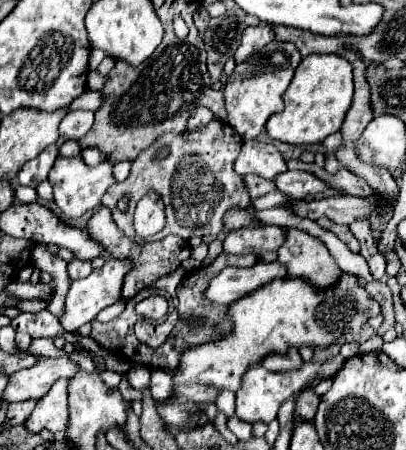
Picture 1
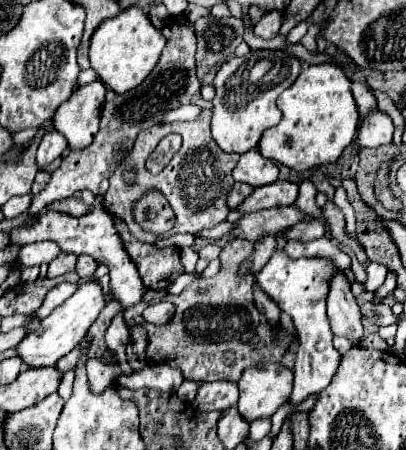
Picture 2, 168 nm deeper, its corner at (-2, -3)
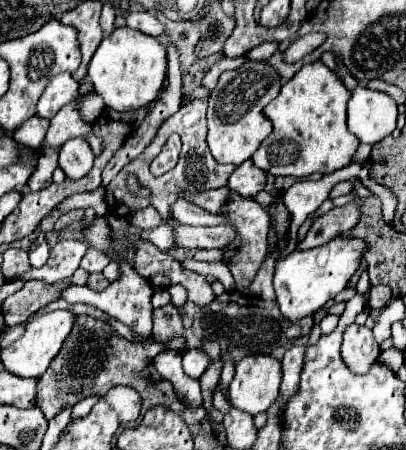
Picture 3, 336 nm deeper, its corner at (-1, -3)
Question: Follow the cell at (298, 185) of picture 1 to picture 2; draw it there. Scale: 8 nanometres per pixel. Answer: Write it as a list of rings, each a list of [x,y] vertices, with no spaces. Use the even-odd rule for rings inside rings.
[[[273,182],[261,188],[255,188],[245,202],[241,202],[235,210],[241,214],[265,210],[265,208],[275,208],[275,206],[291,206],[297,198],[297,186],[291,182]]]

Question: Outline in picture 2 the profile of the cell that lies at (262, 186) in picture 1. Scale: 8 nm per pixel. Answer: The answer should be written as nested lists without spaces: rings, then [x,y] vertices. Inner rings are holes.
[[[233,184],[231,188],[231,194],[227,196],[227,206],[229,208],[235,208],[239,206],[249,194],[253,192],[253,186],[245,186],[245,184]]]

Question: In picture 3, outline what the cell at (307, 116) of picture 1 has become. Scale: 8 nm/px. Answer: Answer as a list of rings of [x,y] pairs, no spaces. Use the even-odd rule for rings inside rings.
[[[322,62],[306,64],[264,108],[264,114],[272,120],[274,128],[254,152],[252,162],[268,174],[296,178],[314,172],[332,174],[344,168],[358,146],[358,138],[346,128],[346,106],[350,98],[352,92],[330,68]]]

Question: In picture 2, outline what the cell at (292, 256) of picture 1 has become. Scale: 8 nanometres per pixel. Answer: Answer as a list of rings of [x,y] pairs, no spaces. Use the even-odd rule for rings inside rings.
[[[341,272],[331,278],[331,290],[327,296],[327,316],[331,330],[337,336],[347,338],[349,342],[359,342],[363,336],[361,312],[355,302],[355,296],[349,290],[347,280]]]

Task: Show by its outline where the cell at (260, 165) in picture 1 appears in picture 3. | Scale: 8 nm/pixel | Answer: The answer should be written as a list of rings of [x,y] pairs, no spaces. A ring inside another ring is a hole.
[[[246,160],[232,172],[228,186],[240,196],[256,196],[266,186],[266,172],[256,168],[252,160]]]

